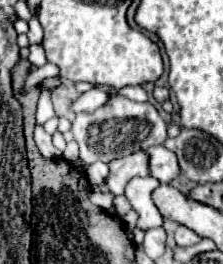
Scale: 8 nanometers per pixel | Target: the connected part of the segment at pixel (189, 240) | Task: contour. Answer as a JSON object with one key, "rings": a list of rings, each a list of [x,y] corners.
{"rings":[[[179,225],[179,227],[177,227],[177,231],[175,231],[175,241],[177,241],[177,245],[187,247],[187,245],[195,245],[195,243],[199,243],[199,241],[201,241],[201,237],[199,237],[195,231],[191,231],[189,227]]]}

